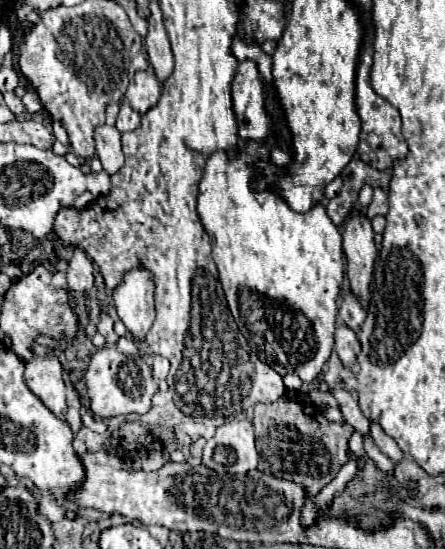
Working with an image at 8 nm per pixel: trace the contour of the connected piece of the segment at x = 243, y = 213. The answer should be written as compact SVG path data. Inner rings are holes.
M250 141L244 151L234 155L220 155L220 151L212 153L200 181L198 215L212 237L212 259L216 261L230 313L250 349L278 375L284 377L296 373L304 383L310 383L320 375L322 365L328 361L334 347L334 323L338 313L336 299L344 281L342 235L326 215L324 205L314 205L308 213L296 213L274 191L252 191L250 181L260 175L252 163L258 159L270 159L268 151L270 143L262 145Z

